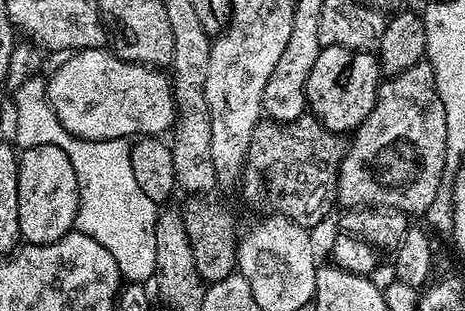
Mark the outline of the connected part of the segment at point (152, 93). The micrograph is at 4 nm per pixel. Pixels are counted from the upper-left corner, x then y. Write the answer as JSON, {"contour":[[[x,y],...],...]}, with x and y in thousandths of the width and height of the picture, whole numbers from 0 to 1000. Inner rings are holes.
{"contour":[[[183,151],[161,167],[159,186],[163,193],[140,186],[146,193],[114,241],[101,244],[103,331],[116,350],[125,389],[133,389],[138,412],[155,434],[194,453],[282,450],[286,441],[344,441],[372,418],[378,328],[370,309],[370,257],[351,225],[310,215],[301,203],[275,203],[224,151]],[[161,241],[200,241],[206,254],[241,241],[241,267],[138,267],[138,251],[155,254]]]}

